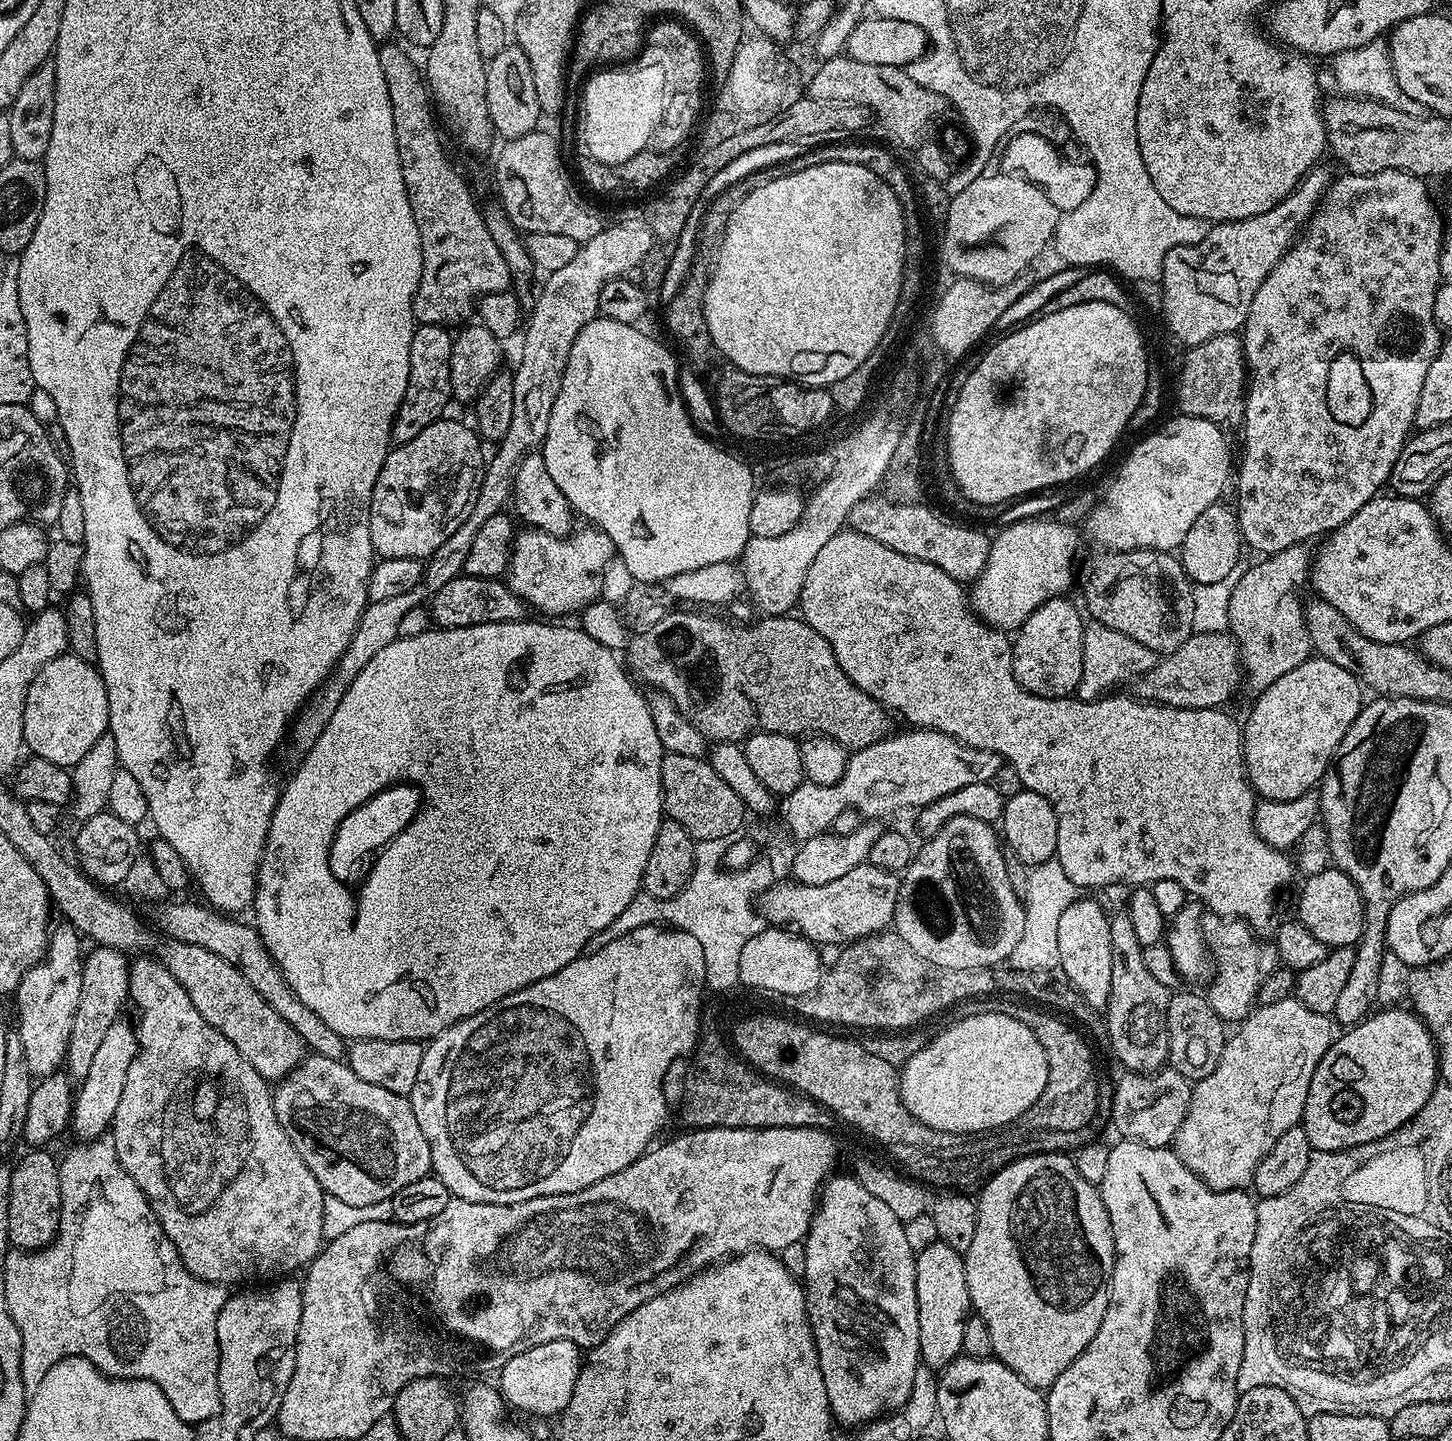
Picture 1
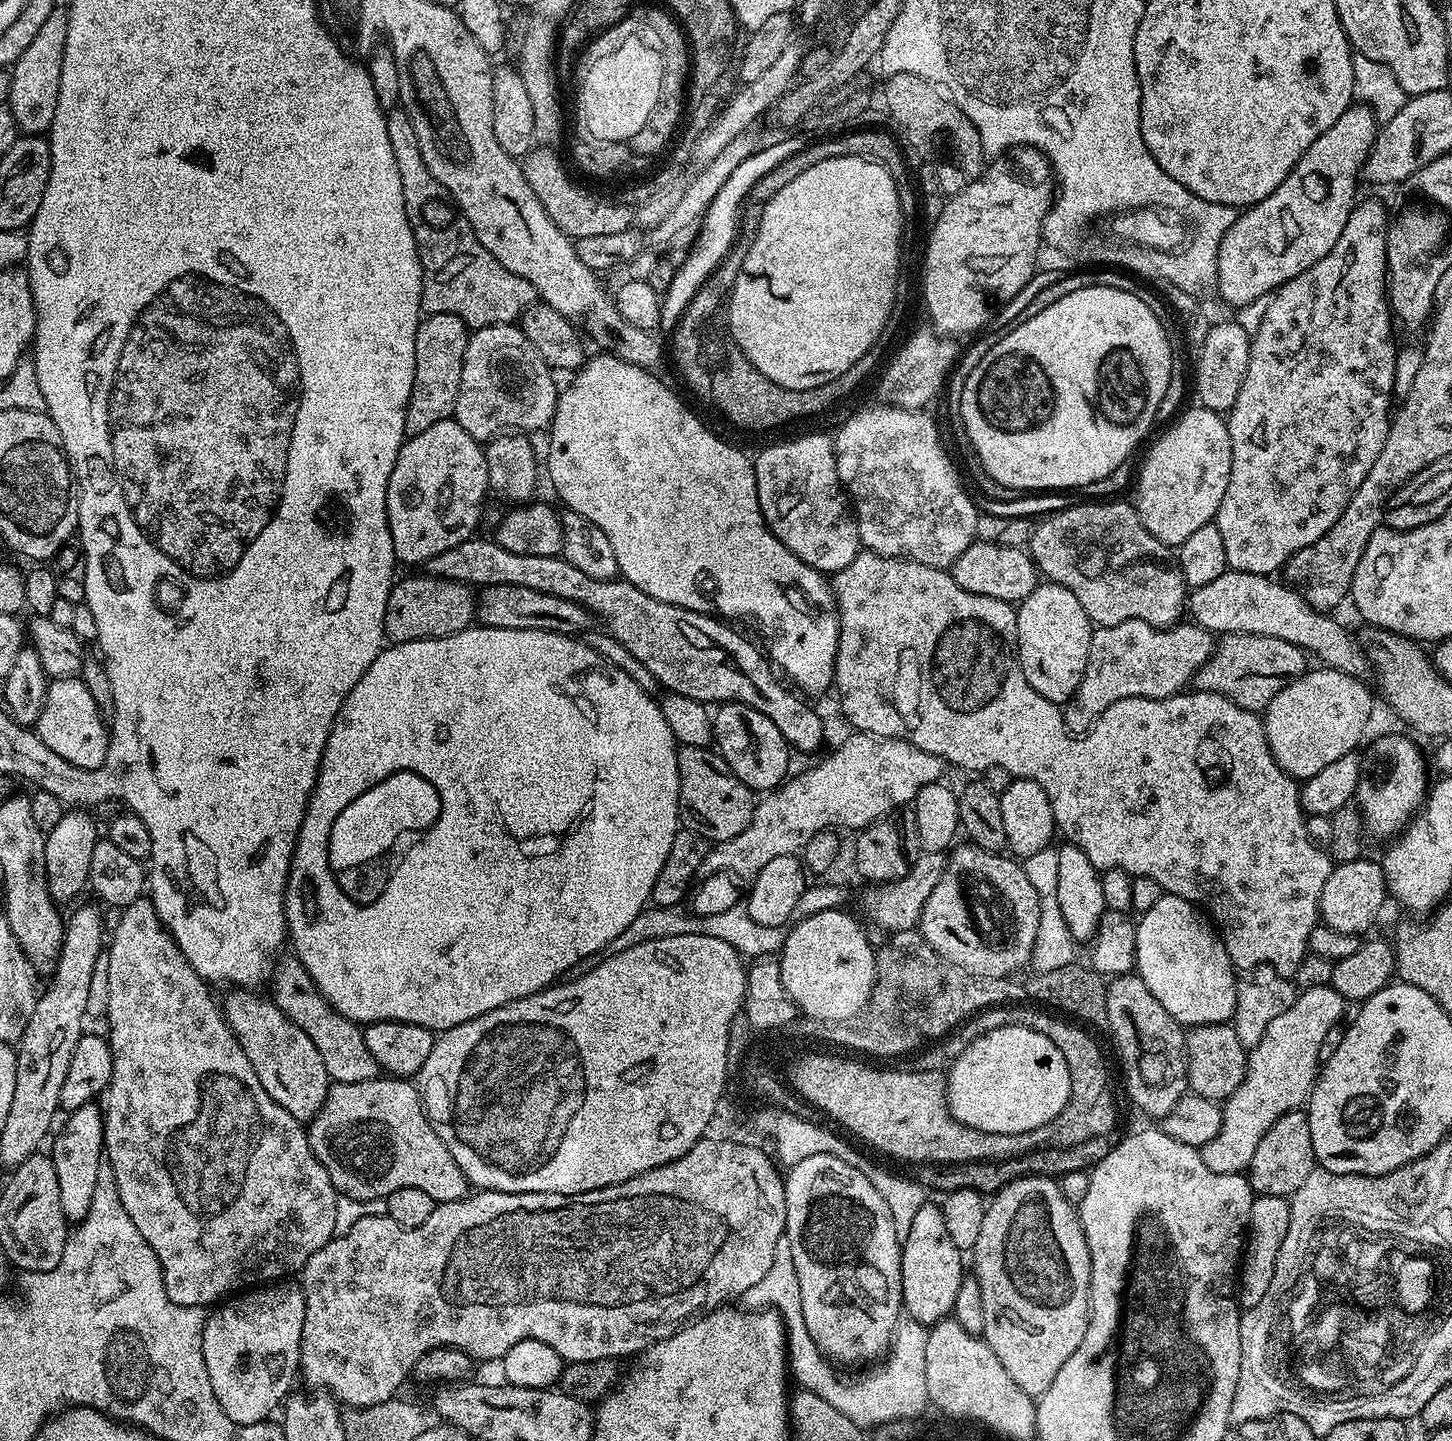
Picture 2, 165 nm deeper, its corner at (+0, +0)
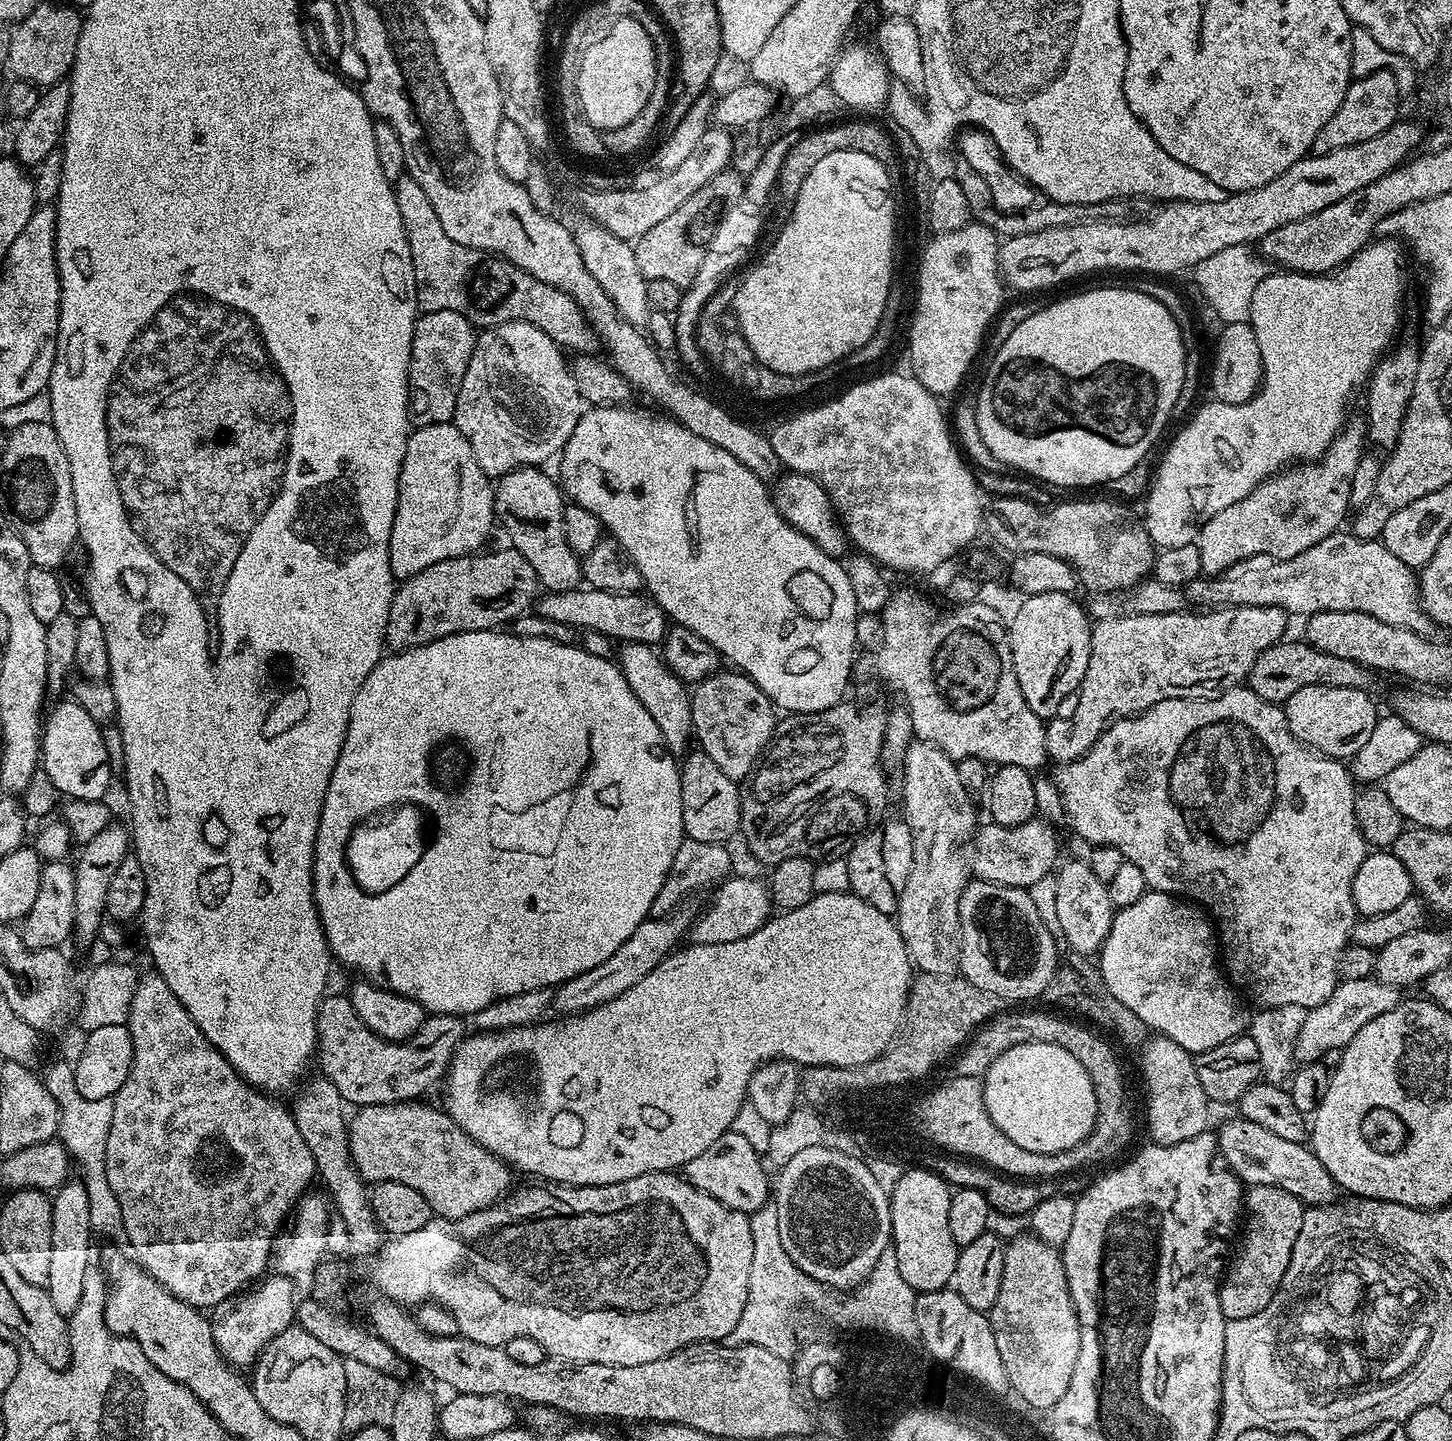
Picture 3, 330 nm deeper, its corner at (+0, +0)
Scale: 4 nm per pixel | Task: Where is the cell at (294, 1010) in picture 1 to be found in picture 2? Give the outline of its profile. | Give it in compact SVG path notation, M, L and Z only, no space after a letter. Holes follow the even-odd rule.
M294 954L281 955L272 965L272 974L270 985L272 984L272 993L270 999L272 1003L277 1004L306 1034L310 1037L310 1042L318 1046L318 1054L322 1054L322 1066L326 1066L326 1074L329 1081L338 1084L349 1084L350 1082L366 1082L367 1080L377 1079L382 1070L378 1062L374 1062L374 1054L366 1050L366 1038L364 1037L364 1028L355 1024L350 1018L338 1014L330 1002L318 990L314 978L302 966L302 962Z

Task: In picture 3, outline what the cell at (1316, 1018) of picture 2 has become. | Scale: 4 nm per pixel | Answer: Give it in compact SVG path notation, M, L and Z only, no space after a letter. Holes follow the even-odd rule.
M1375 978L1340 980L1334 994L1330 994L1326 1002L1322 1002L1317 1008L1308 1009L1308 1017L1302 1024L1302 1030L1298 1030L1296 1039L1297 1061L1316 1062L1324 1058L1327 1052L1343 1050L1354 1038L1354 1034L1358 1034L1358 1030L1366 1026L1366 1022L1378 1018L1378 1014L1386 1014L1386 1010L1398 1006L1401 999L1401 989L1383 984Z

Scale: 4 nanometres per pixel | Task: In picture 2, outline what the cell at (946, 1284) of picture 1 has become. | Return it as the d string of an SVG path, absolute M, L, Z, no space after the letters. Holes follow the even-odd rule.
M924 1203L910 1225L910 1234L900 1249L900 1269L902 1270L902 1308L907 1319L917 1320L919 1324L931 1326L939 1320L952 1316L954 1298L958 1286L962 1286L966 1275L965 1257L954 1246L950 1233L946 1230L946 1218L935 1203Z

